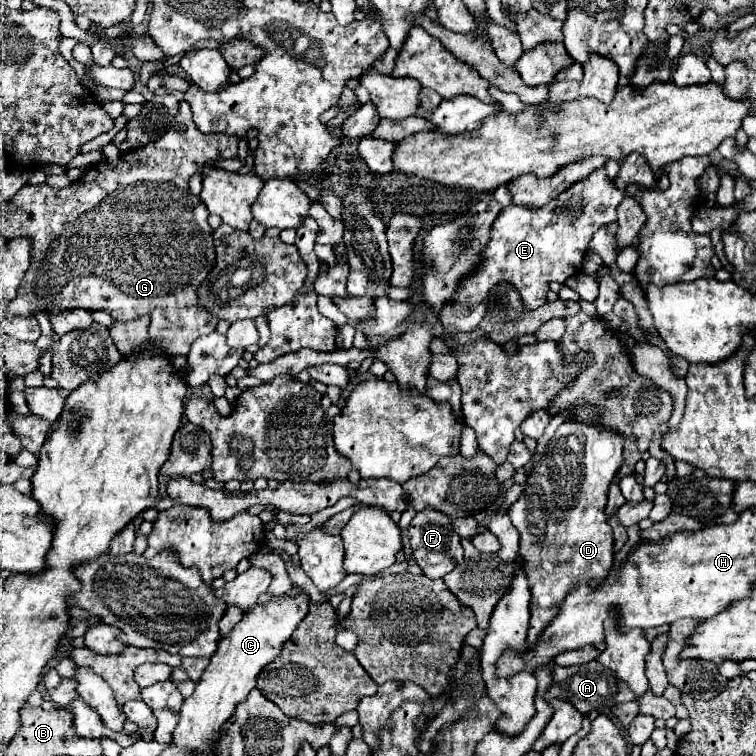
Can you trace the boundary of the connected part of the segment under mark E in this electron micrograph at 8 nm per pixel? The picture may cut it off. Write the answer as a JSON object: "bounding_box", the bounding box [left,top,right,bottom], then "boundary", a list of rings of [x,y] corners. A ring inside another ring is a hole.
{"bounding_box":[439,168,625,330],"boundary":[[[597,168],[585,180],[551,200],[545,208],[529,210],[515,204],[503,208],[493,222],[491,238],[483,250],[481,264],[459,282],[455,294],[447,304],[443,304],[439,312],[441,326],[445,330],[473,330],[483,320],[489,298],[499,294],[497,288],[501,282],[511,284],[519,292],[527,310],[535,310],[545,304],[551,280],[563,284],[567,278],[581,272],[581,262],[595,230],[617,220],[617,206],[623,196],[625,194],[605,176],[605,170]]]}

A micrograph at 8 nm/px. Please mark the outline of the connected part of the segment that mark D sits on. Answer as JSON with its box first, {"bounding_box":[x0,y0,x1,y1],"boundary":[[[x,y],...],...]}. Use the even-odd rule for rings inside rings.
{"bounding_box":[507,422,623,646],"boundary":[[[565,422],[551,442],[545,446],[541,462],[535,466],[533,474],[527,476],[523,484],[521,498],[511,504],[507,510],[513,526],[521,534],[519,542],[519,560],[527,574],[531,586],[531,622],[529,622],[529,636],[527,644],[535,646],[547,622],[557,614],[559,602],[569,594],[571,586],[577,584],[577,578],[589,574],[591,578],[605,578],[609,568],[613,566],[613,534],[611,526],[607,524],[605,504],[607,504],[607,490],[613,482],[617,470],[623,464],[623,438],[601,426],[587,426],[581,422]]]}

